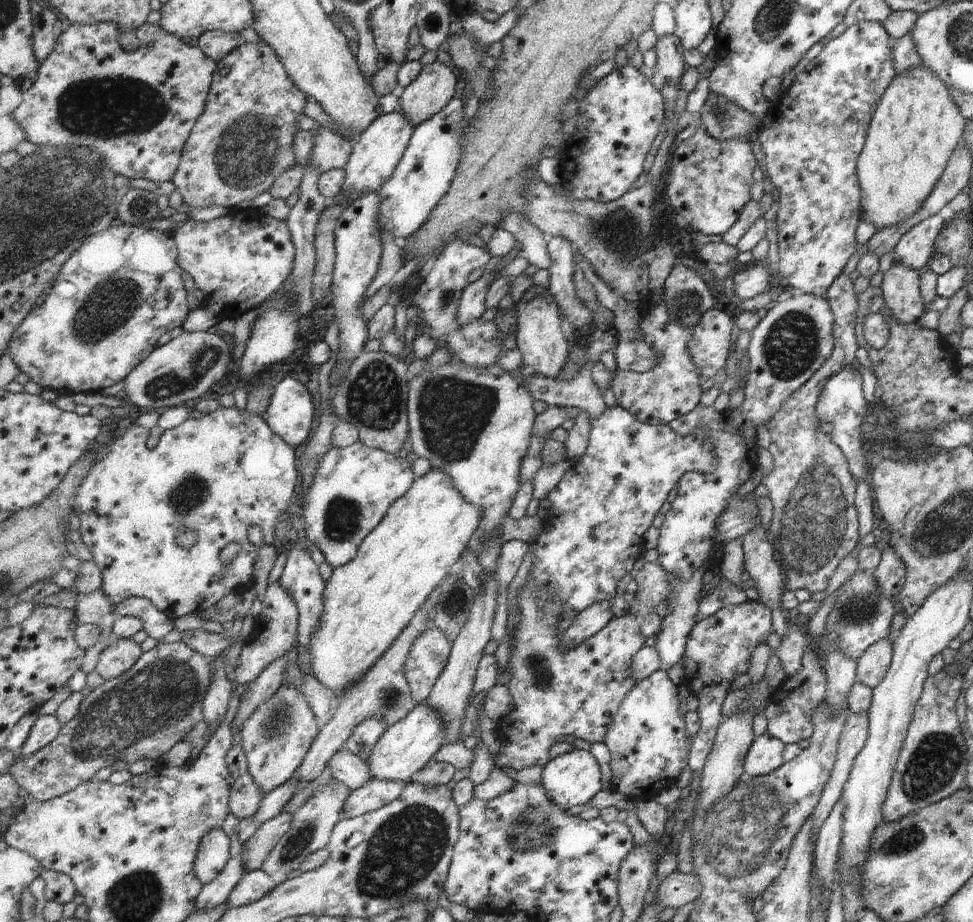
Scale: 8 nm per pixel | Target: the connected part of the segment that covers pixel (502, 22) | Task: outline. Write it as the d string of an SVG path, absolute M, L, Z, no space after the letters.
M513 9L497 22L488 21L482 14L467 15L461 19L463 30L471 33L479 42L490 45L502 41L515 28L523 10Z

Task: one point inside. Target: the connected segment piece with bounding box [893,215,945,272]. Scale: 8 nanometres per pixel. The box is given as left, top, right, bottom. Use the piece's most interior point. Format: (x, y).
(915, 248)

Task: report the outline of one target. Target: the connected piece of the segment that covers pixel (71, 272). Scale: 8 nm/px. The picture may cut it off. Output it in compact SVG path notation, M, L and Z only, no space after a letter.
M118 225L98 232L85 241L79 251L75 251L69 260L64 264L59 275L54 280L52 287L48 291L46 299L39 308L36 306L26 317L24 322L17 327L16 334L13 335L12 343L9 347L10 355L14 358L17 366L29 379L43 389L52 389L58 395L74 395L77 393L99 393L106 388L112 387L125 380L132 370L146 359L155 349L157 340L165 334L171 332L177 326L183 327L189 311L189 300L181 276L182 266L180 265L180 254L173 233L161 231L160 229L149 229L148 227L136 227L131 225Z

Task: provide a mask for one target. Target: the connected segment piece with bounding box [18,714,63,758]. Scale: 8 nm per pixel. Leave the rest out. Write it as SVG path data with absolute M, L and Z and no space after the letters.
M56 714L41 715L30 732L28 741L20 748L18 757L29 758L51 744L60 735L62 726Z

